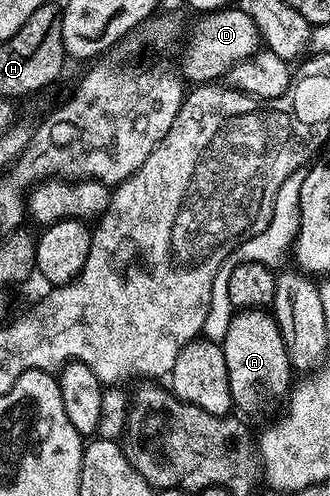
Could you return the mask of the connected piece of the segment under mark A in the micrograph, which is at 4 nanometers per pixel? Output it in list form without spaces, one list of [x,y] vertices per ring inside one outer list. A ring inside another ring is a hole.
[[[247,307],[234,310],[225,339],[220,342],[223,357],[227,357],[227,377],[231,385],[231,397],[240,407],[257,407],[286,394],[291,387],[291,364],[283,333],[268,310]]]

